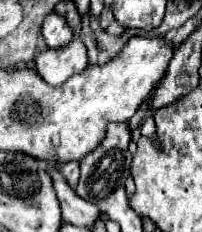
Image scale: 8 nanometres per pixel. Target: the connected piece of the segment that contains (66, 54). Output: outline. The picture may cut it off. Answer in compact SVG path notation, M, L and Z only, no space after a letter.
M74 38L60 50L48 48L36 56L36 70L52 86L64 84L68 78L82 74L86 68L88 68L88 52L80 38Z

